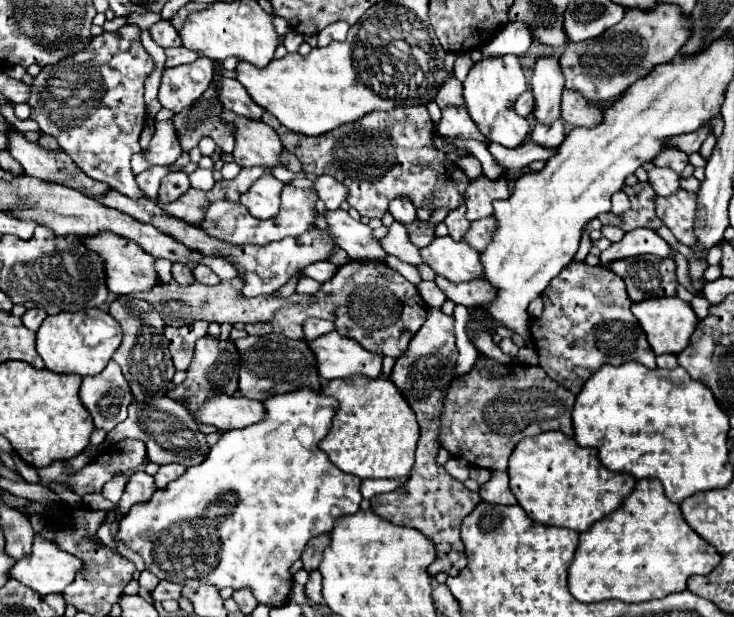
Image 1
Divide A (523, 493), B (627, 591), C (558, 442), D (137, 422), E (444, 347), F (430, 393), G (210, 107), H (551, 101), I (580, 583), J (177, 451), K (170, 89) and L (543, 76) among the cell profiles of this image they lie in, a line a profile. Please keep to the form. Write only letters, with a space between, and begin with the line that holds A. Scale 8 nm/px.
A C
B I
D J
E F
G
H L
K

